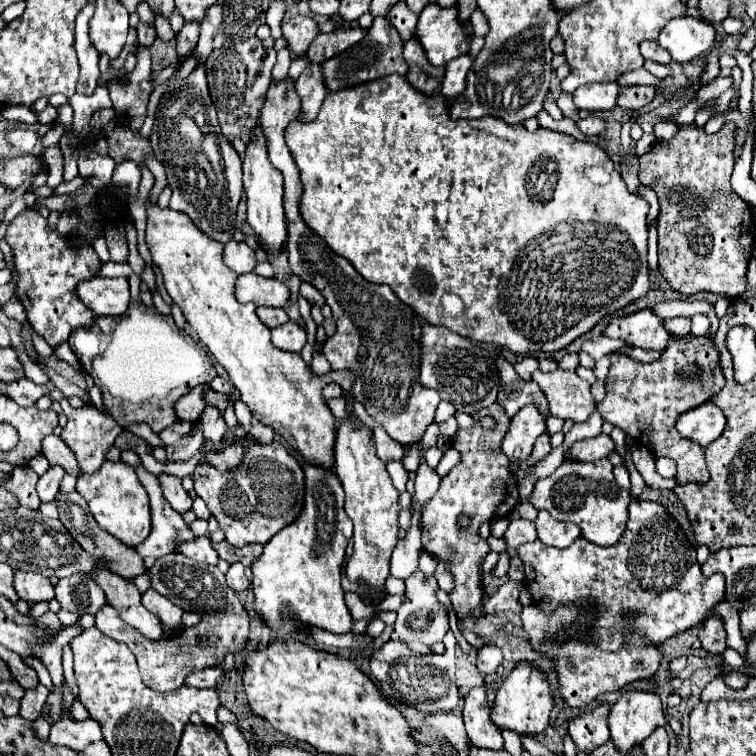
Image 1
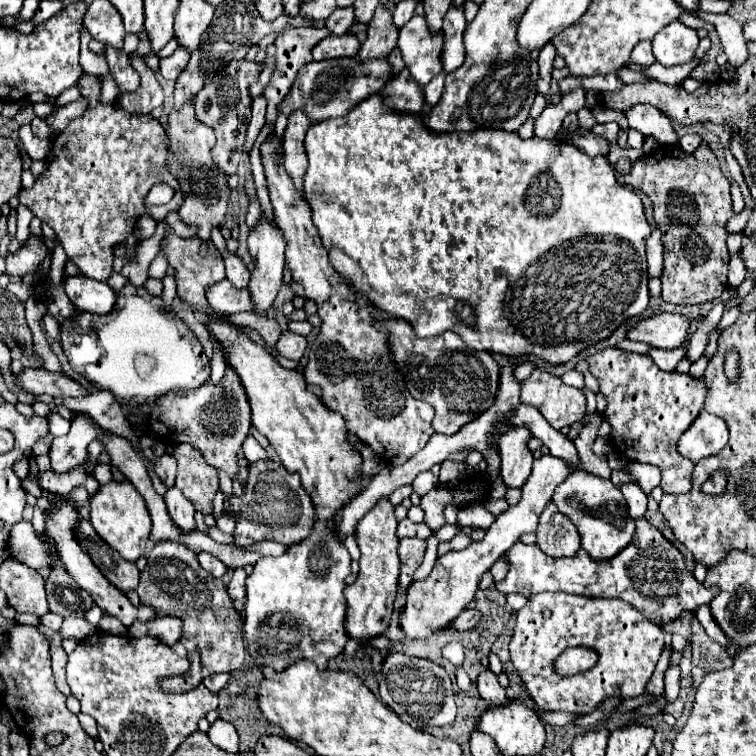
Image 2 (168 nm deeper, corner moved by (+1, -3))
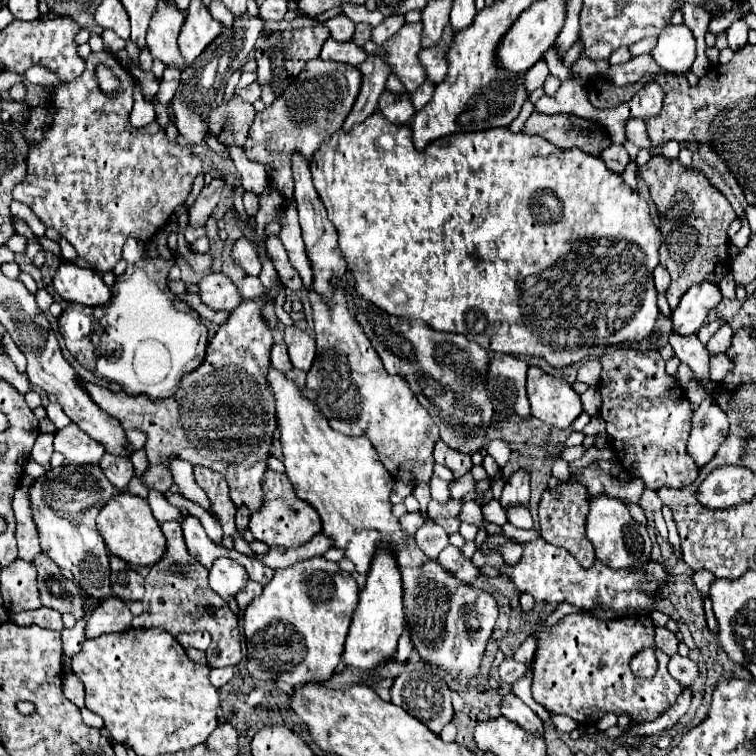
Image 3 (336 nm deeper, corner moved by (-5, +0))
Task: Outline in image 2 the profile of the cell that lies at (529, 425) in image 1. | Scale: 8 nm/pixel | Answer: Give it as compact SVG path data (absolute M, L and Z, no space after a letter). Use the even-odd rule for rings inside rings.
M528 426L516 428L516 432L508 432L508 436L498 438L498 450L500 450L500 476L506 486L510 488L522 488L532 472L532 452L528 448L528 440L532 438L532 432Z

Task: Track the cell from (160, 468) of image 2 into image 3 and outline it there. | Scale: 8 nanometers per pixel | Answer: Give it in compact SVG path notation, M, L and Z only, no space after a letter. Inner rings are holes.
M150 465L144 475L142 475L142 483L148 487L148 489L154 489L154 491L168 491L170 485L172 485L172 473L170 469L162 467L162 465Z

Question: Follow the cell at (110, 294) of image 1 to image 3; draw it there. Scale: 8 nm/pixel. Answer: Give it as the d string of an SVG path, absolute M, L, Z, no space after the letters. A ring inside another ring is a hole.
M70 261L60 263L54 275L54 289L68 303L98 307L110 301L110 287L104 285L100 273L78 267Z

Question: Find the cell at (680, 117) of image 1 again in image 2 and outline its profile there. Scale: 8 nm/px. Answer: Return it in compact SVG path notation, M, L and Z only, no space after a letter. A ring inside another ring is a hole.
M636 104L626 112L628 126L642 132L644 136L656 138L660 144L674 144L678 142L678 136L674 136L674 128L670 120L654 106L648 104Z

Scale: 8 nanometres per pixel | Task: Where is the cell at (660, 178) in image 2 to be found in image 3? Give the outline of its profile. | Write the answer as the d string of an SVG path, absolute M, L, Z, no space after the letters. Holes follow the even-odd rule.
M650 157L650 161L638 169L638 177L642 177L650 187L652 201L656 203L660 215L660 265L672 277L666 299L670 309L676 309L678 301L692 285L702 281L720 283L720 279L730 271L726 231L728 225L736 219L736 213L728 199L718 189L714 189L702 173L688 173L688 167L680 165L680 161Z

